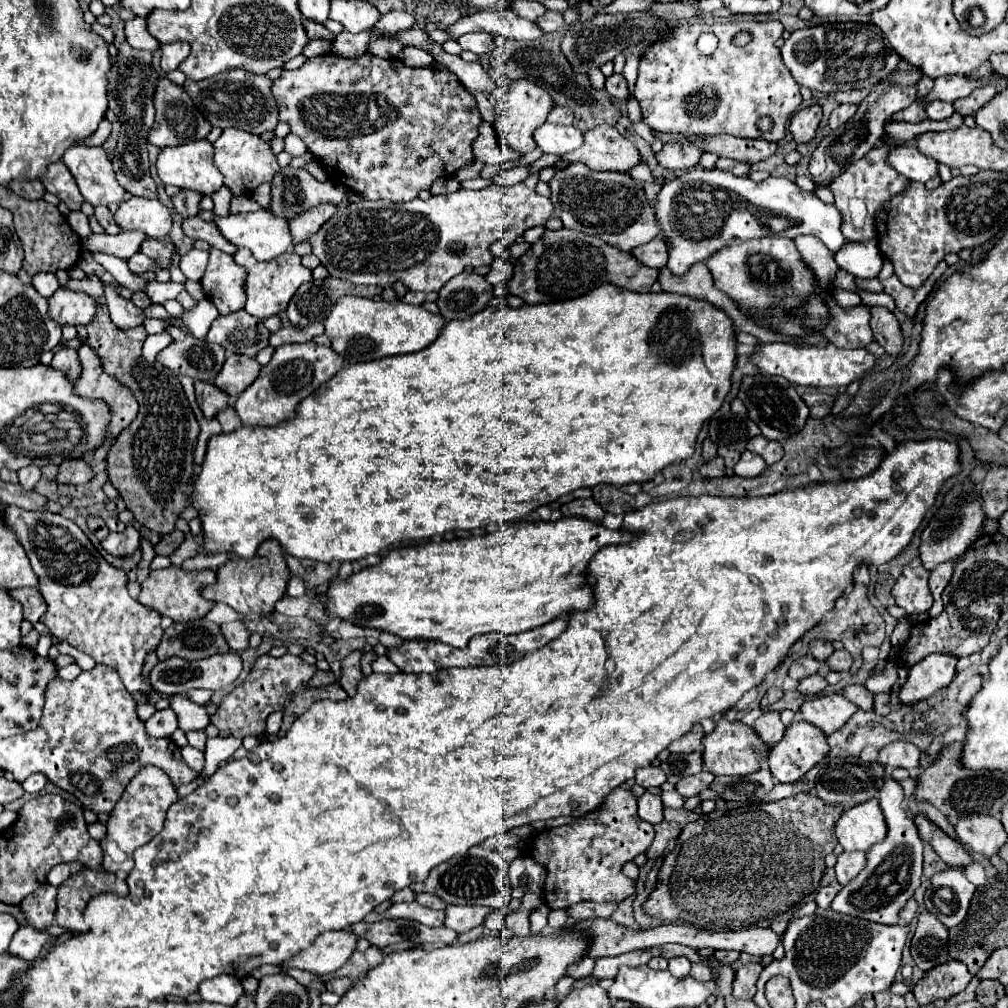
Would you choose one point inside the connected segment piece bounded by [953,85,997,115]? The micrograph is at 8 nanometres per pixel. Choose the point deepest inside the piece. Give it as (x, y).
(970, 105)

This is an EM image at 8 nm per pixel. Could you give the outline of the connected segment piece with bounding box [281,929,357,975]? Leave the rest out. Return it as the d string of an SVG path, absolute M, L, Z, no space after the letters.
M345 929L321 933L321 937L317 937L309 949L305 949L305 953L297 953L297 957L289 959L281 967L297 967L315 975L327 975L337 971L351 957L355 943L357 937Z

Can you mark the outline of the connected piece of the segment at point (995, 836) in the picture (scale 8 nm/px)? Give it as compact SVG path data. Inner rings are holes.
M975 815L975 817L965 817L957 821L955 831L959 835L959 841L965 843L971 851L981 853L985 857L999 855L1001 847L1005 845L1007 833L997 817L987 817L987 815Z

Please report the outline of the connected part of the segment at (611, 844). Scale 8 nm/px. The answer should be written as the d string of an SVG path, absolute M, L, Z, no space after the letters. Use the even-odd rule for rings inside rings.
M617 787L609 797L605 797L603 805L569 825L561 825L549 831L539 833L531 843L531 857L547 869L547 881L543 887L543 899L551 909L567 909L579 901L623 901L635 895L635 881L623 875L623 865L633 861L639 853L645 853L655 839L655 829L651 823L643 821L637 815L637 799L629 789Z

